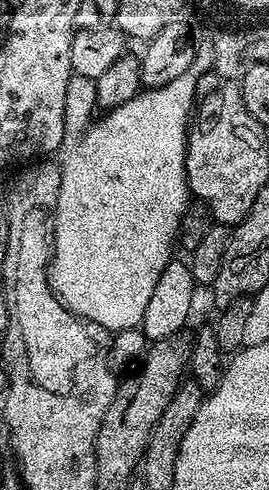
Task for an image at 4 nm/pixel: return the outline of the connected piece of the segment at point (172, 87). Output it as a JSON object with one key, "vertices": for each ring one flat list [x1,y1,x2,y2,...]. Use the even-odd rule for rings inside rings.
{"vertices":[[197,52,193,66,179,74,175,82,158,88,145,88,118,108,108,109,107,114,102,115,105,117,90,128,89,119,97,108,96,83,86,76,74,75,67,86,65,131,70,137,82,136,73,145,68,145,65,164,60,165,61,189,53,219,49,284,67,311,109,329,110,333,136,329,140,325,155,284,174,255,177,231,185,209,191,203,185,155,191,117,199,99,197,83,201,76,210,75,213,55,211,52]]}

